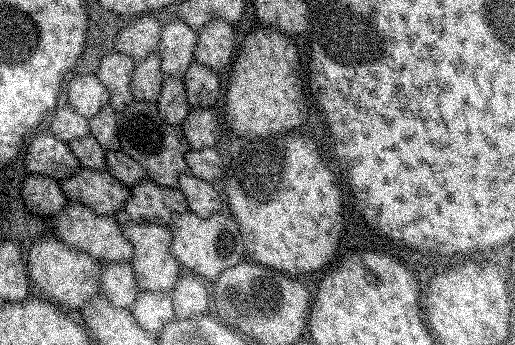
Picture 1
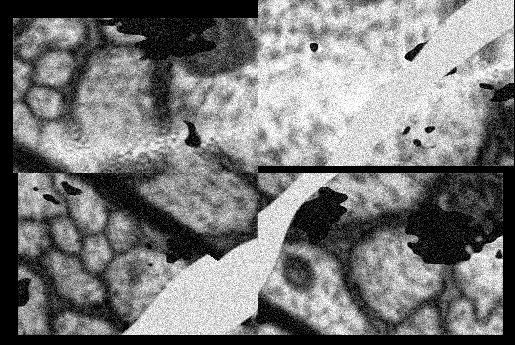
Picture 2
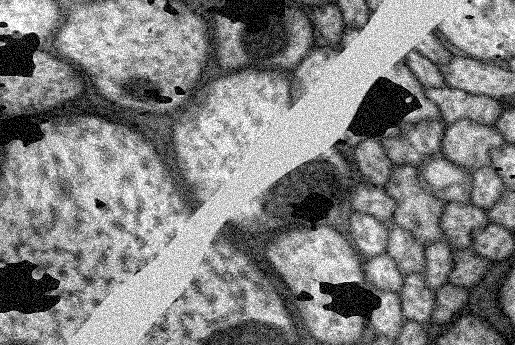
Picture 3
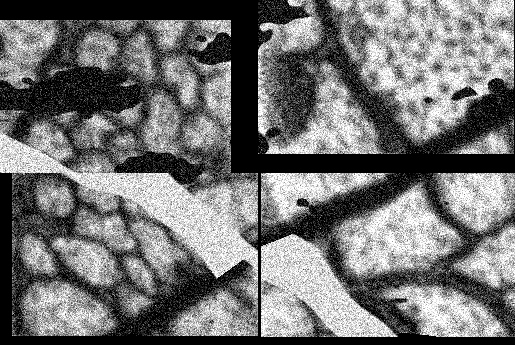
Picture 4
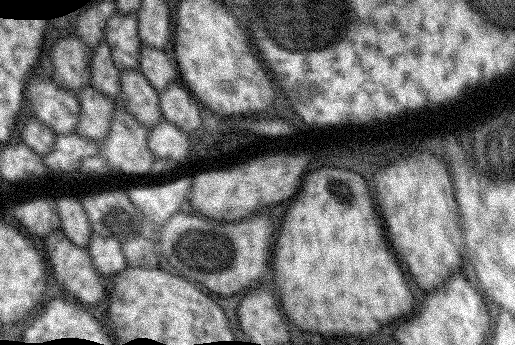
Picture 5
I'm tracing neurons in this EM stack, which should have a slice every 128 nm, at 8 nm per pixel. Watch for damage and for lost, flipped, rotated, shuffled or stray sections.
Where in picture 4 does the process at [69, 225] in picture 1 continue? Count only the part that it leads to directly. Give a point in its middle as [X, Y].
[112, 231]

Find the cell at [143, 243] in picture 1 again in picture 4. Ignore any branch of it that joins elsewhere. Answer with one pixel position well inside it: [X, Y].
[170, 261]

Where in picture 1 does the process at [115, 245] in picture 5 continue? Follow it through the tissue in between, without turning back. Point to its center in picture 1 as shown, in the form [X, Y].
[153, 309]

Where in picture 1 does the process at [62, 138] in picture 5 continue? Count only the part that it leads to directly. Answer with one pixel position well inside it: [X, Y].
[90, 153]

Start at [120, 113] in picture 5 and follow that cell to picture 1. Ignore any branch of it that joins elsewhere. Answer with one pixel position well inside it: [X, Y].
[155, 147]

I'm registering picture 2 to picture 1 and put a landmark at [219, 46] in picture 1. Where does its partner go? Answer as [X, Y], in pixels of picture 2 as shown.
[55, 72]

